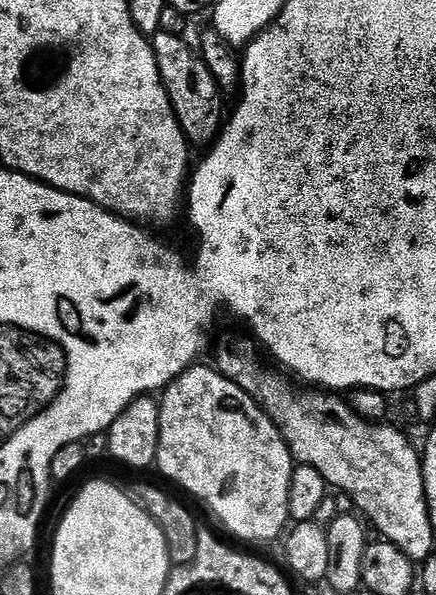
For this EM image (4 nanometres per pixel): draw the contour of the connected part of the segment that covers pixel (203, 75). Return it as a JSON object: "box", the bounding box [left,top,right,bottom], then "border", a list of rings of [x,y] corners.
{"box":[151,36,224,147],"border":[[[156,36],[151,39],[151,46],[156,56],[157,67],[160,69],[162,83],[168,92],[169,102],[176,112],[181,130],[185,132],[191,145],[205,147],[213,143],[220,132],[224,118],[221,98],[223,95],[197,51],[192,46],[191,49],[184,41],[186,40],[182,38]]]}

